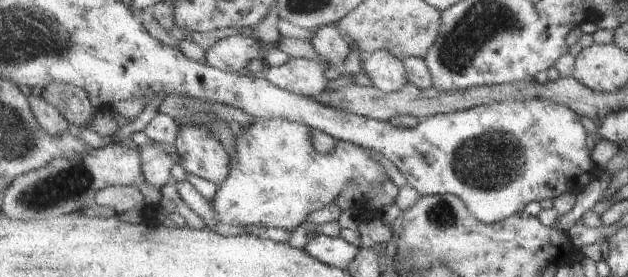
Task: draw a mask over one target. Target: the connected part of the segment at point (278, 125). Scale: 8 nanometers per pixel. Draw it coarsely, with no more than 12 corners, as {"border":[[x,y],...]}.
{"border":[[254,117],[212,201],[218,220],[292,232],[355,183],[371,149],[315,150],[309,125]]}

